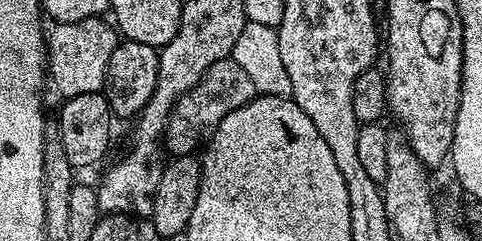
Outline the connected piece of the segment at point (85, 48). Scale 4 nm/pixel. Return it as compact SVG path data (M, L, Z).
M102 17L55 24L48 31L48 73L62 97L100 92L104 89L109 58L119 43L118 31Z

